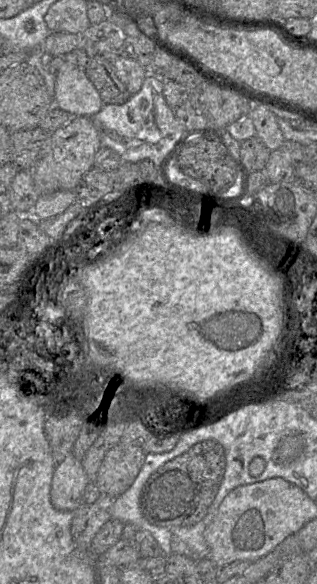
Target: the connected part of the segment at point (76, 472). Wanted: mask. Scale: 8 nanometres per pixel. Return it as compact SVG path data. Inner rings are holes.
M69 454L61 463L56 463L50 490L50 500L56 510L72 512L84 505L83 497L90 480L82 460Z

